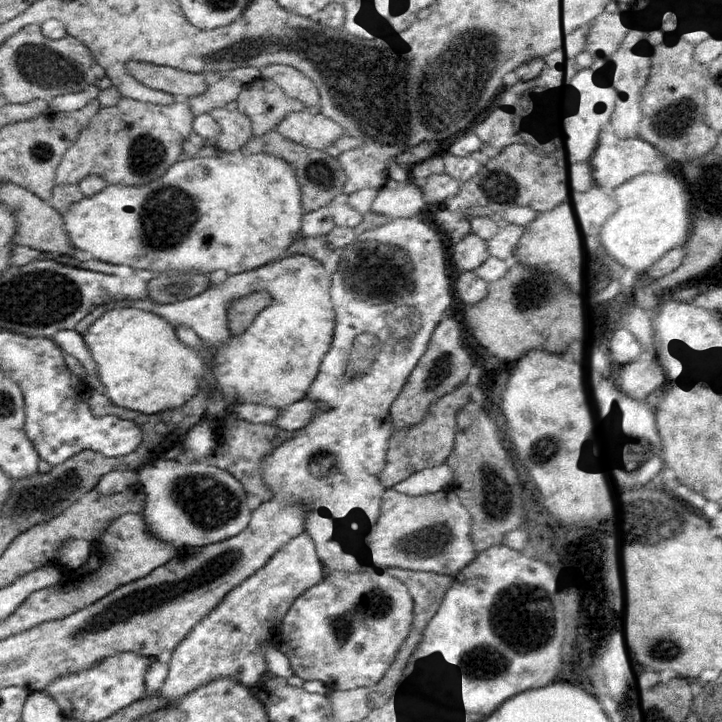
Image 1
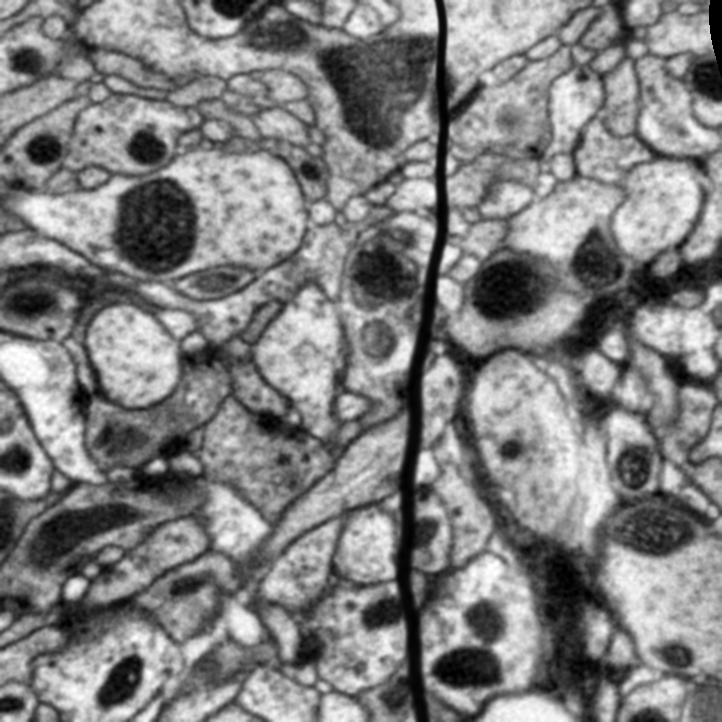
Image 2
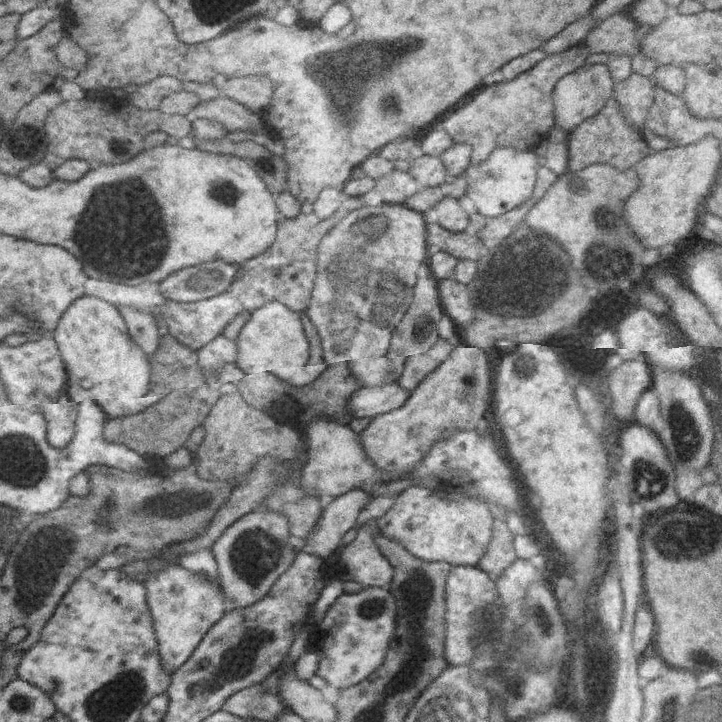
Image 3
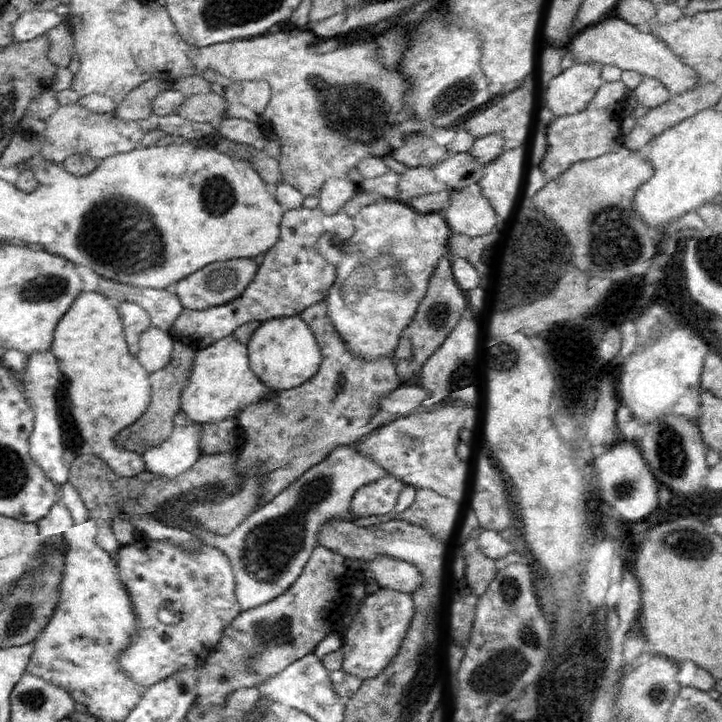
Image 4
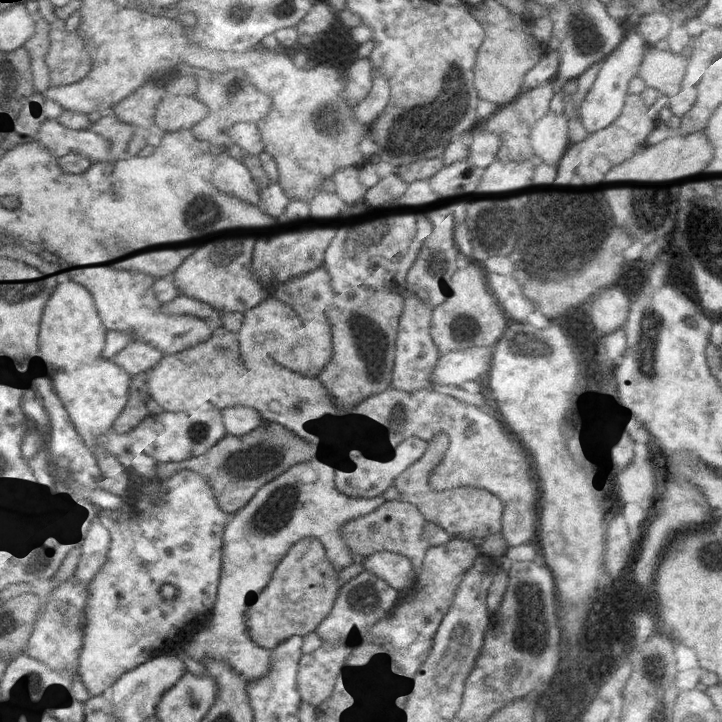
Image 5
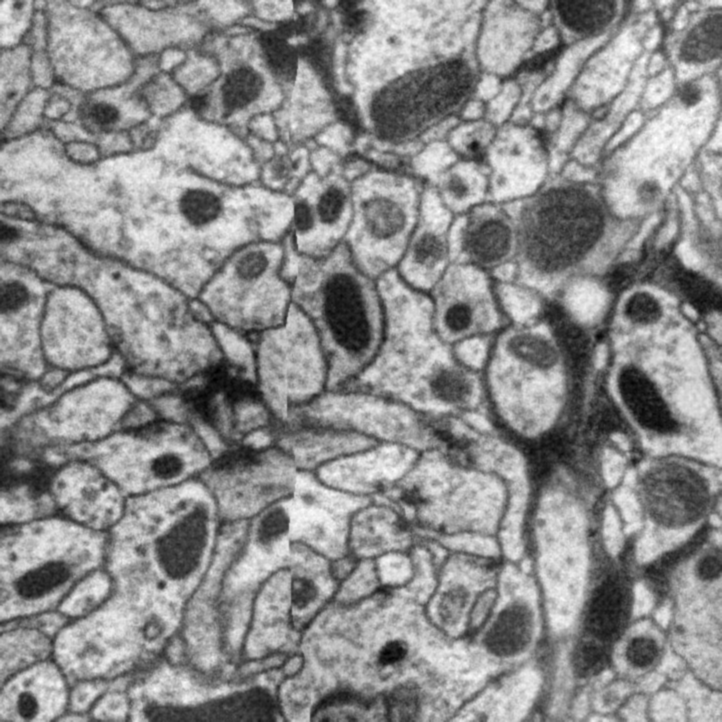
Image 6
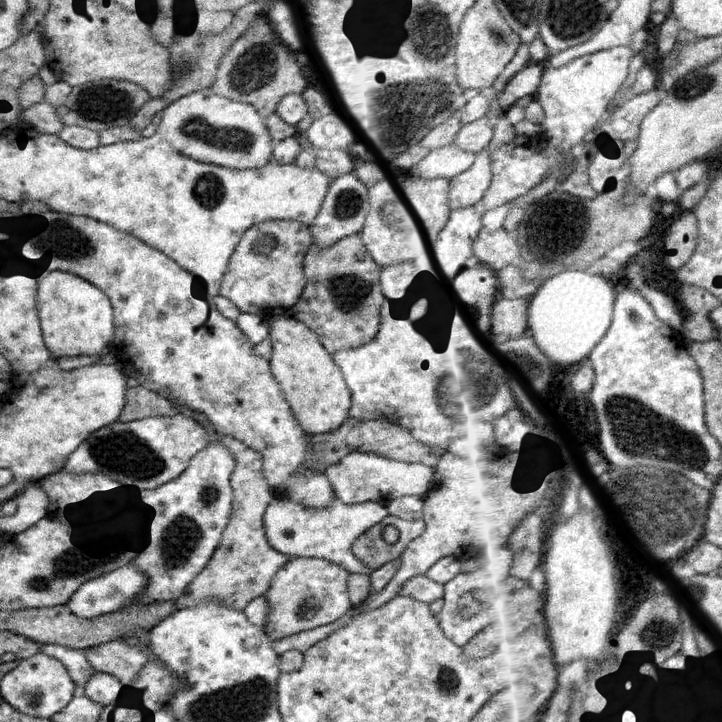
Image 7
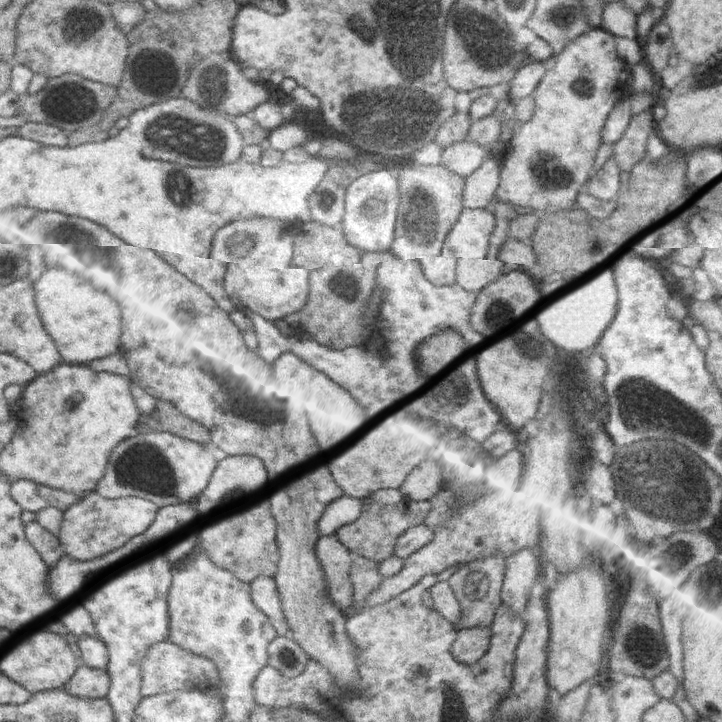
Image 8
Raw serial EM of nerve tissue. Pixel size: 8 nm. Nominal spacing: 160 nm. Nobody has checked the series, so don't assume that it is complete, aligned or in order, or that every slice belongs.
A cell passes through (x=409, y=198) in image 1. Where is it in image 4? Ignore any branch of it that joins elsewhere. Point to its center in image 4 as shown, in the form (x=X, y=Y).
(x=418, y=182)

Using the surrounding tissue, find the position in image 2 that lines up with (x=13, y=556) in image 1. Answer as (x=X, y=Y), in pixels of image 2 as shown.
(x=17, y=556)

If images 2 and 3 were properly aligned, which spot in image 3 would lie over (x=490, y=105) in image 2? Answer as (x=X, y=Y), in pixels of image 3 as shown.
(x=492, y=106)

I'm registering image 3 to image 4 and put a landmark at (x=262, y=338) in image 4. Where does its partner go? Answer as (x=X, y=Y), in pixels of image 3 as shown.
(x=252, y=333)

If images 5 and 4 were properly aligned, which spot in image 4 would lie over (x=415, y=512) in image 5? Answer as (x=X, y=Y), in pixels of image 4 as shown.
(x=437, y=522)

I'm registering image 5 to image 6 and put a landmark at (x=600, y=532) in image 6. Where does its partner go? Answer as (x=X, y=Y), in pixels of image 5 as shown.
(x=610, y=532)

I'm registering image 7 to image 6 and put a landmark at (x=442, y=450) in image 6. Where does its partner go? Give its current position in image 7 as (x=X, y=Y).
(x=461, y=461)

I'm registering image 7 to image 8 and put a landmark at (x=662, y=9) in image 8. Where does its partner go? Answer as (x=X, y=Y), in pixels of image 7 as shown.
(x=666, y=6)

